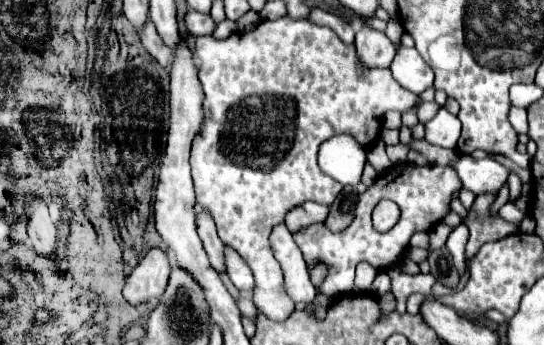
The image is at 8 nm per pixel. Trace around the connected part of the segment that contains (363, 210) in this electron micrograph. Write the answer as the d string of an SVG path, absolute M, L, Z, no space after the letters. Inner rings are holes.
M412 163L392 165L390 169L386 169L384 173L378 175L378 179L374 181L374 185L368 191L360 195L360 197L364 197L364 200L356 204L354 221L344 233L330 233L330 229L324 223L318 223L318 225L310 225L308 229L296 233L294 241L302 249L308 265L314 265L320 261L328 265L330 273L328 273L326 281L322 283L320 291L328 297L340 297L344 293L350 293L350 289L354 287L354 269L360 261L366 261L378 269L392 267L400 259L400 255L404 253L404 249L410 243L410 237L416 231L430 231L436 223L440 223L444 219L444 211L448 211L450 199L460 187L462 187L460 177L456 175L456 171L452 167L450 169L438 167L438 165L418 167ZM380 199L394 201L402 211L400 221L385 233L376 231L372 227L372 219L370 219L372 207L376 207L376 203Z

